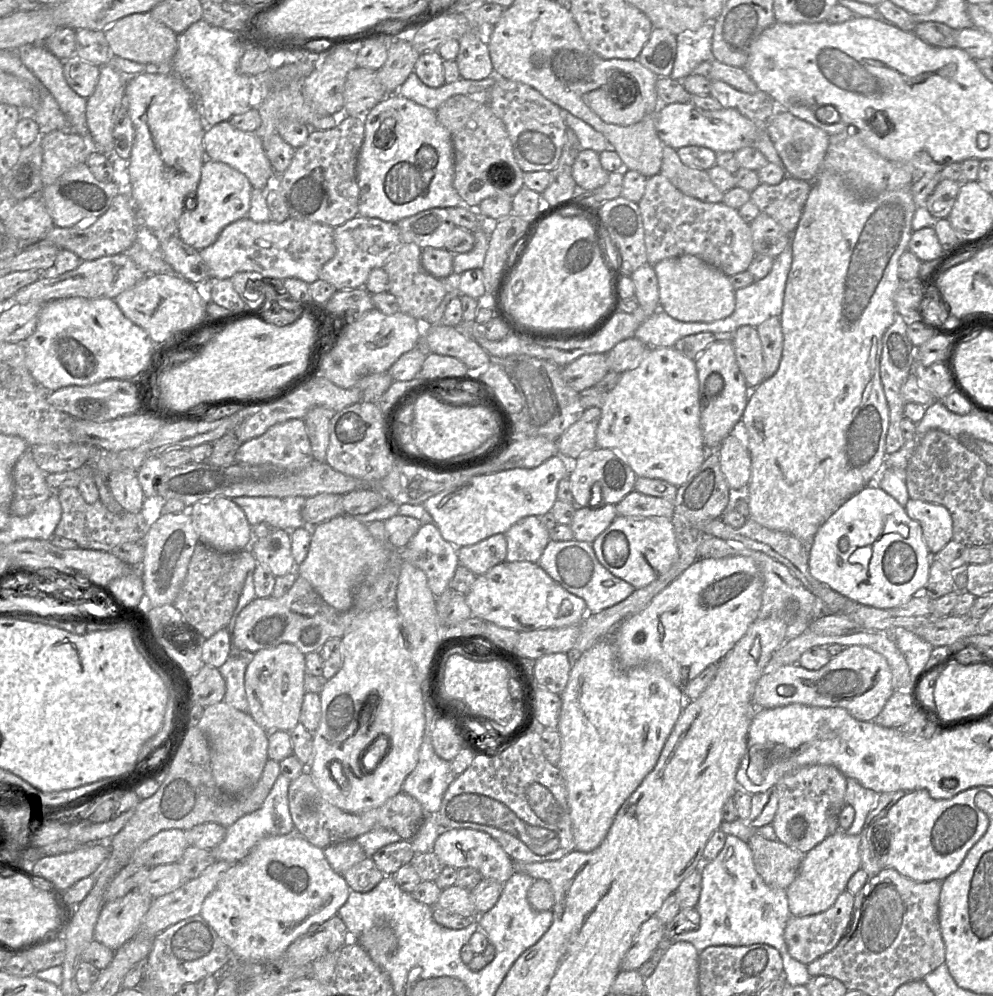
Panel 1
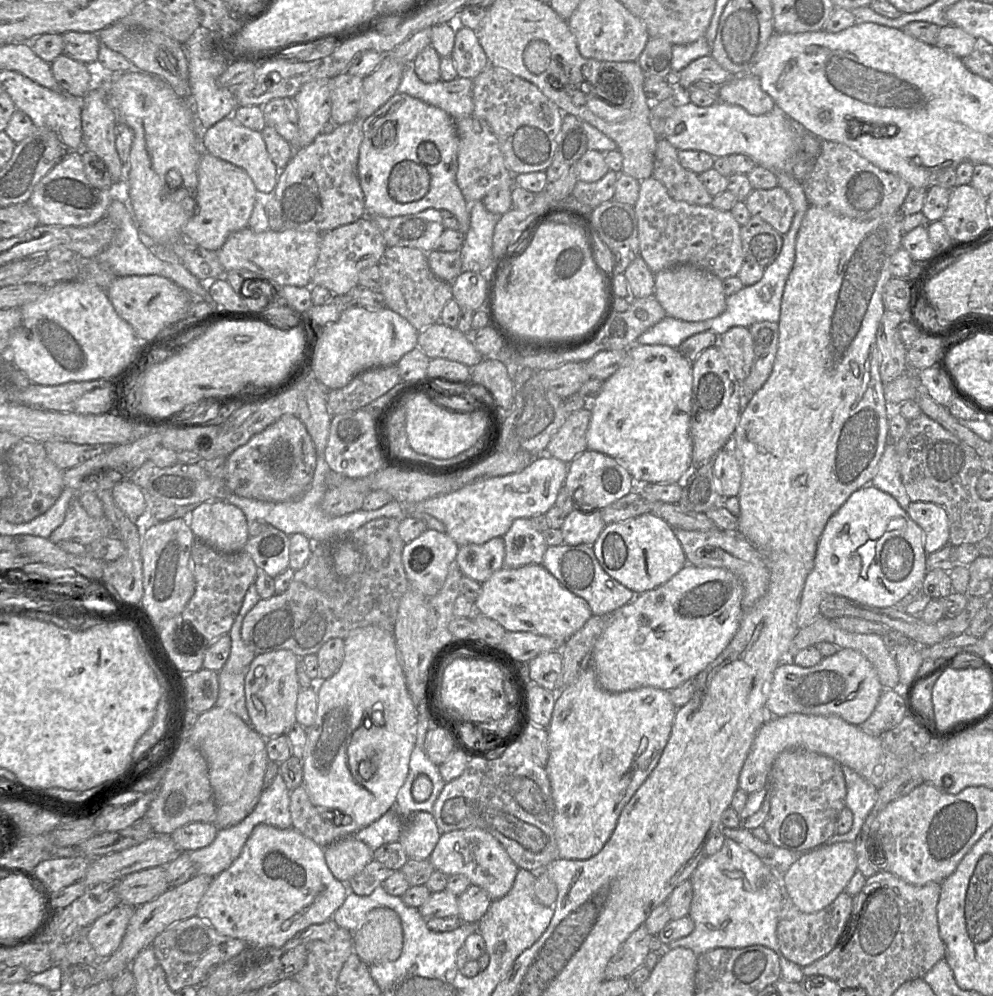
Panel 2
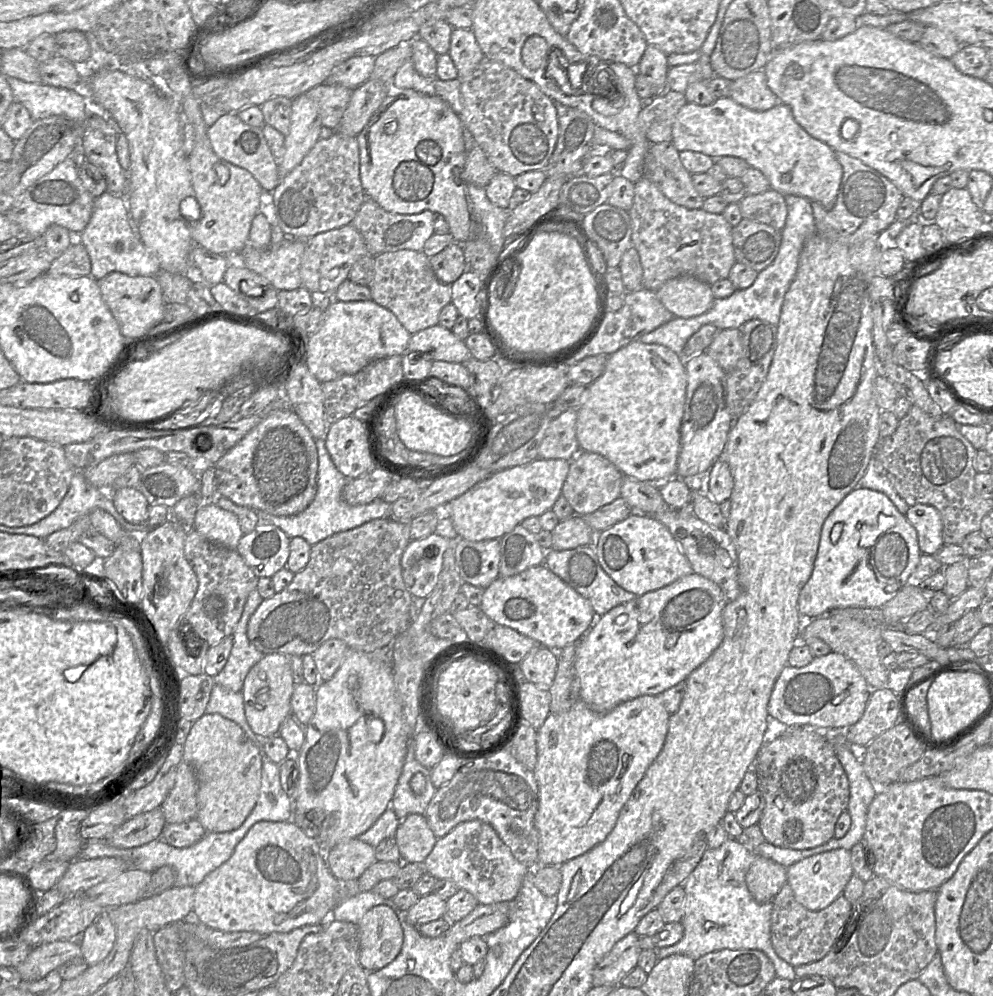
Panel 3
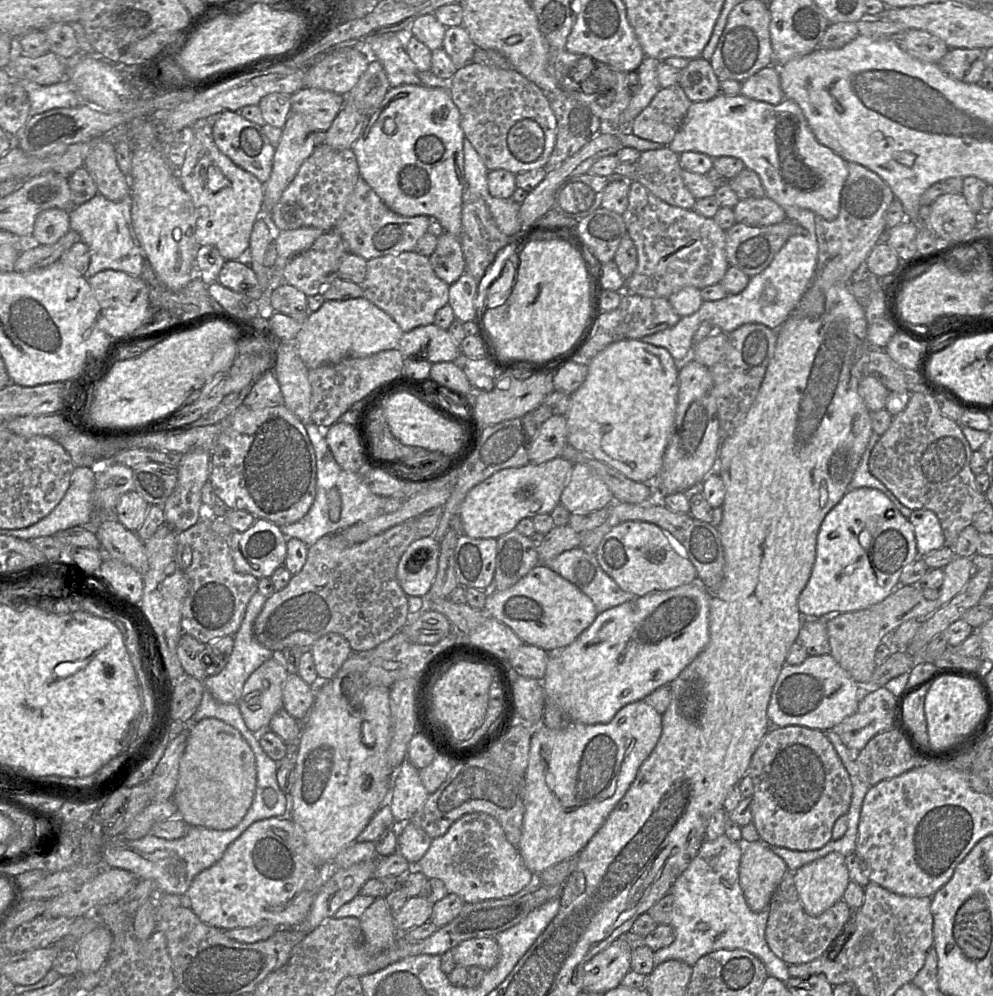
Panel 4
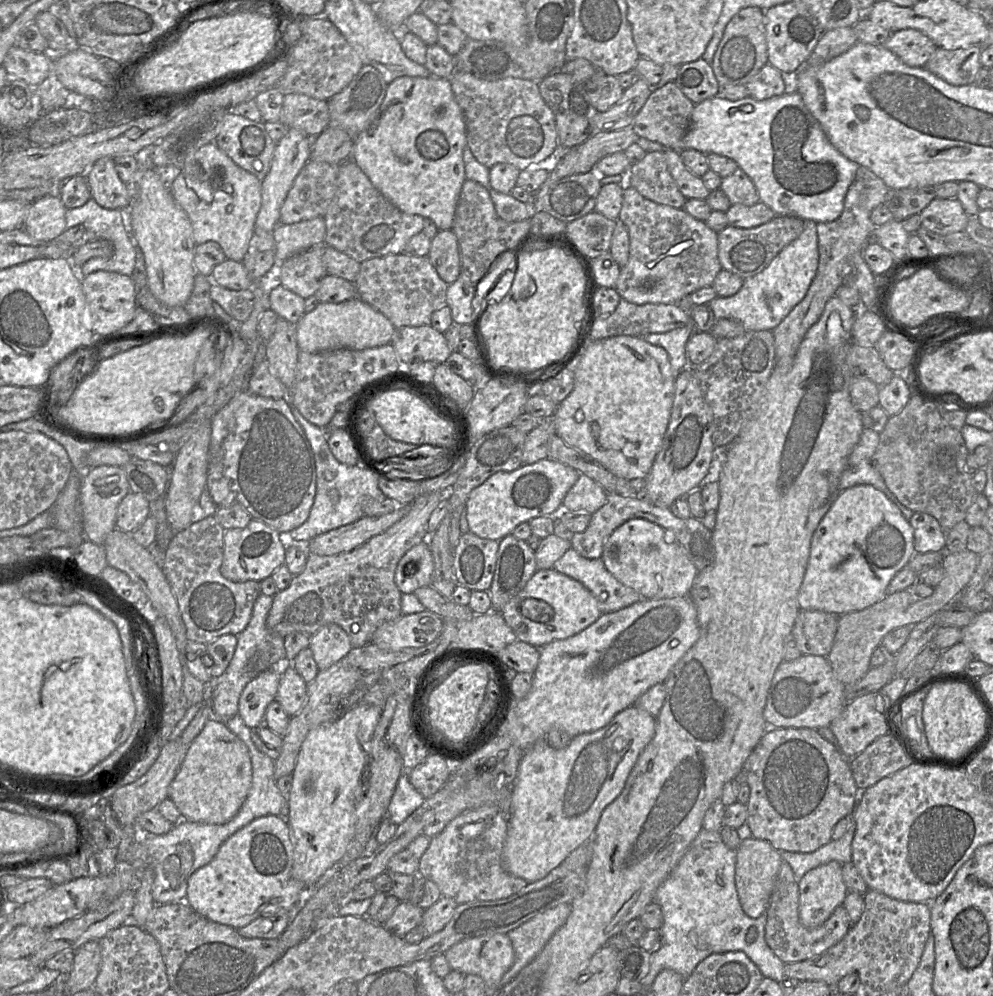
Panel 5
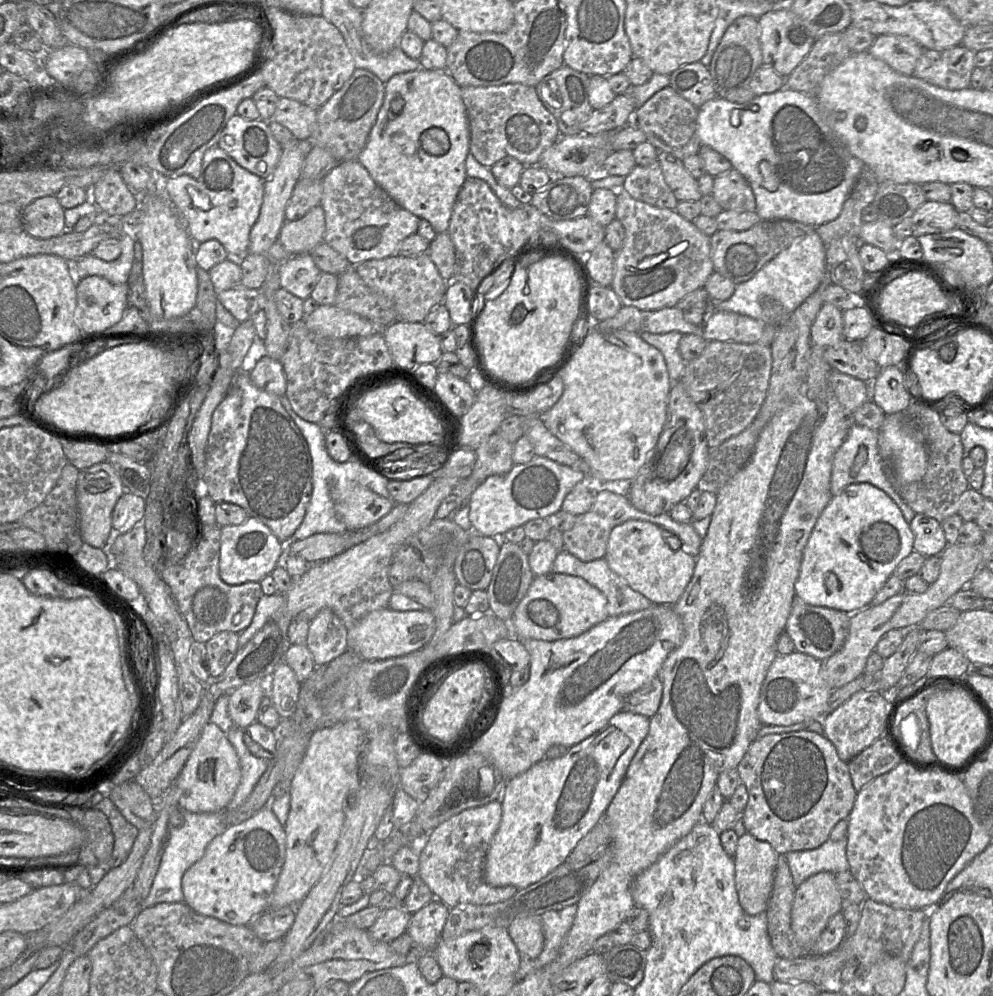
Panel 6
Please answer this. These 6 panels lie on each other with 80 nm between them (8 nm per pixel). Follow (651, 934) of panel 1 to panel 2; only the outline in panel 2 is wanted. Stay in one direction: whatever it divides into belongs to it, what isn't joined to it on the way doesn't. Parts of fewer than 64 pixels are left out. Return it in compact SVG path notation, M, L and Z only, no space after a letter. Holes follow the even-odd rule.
M644 923L640 925L607 964L605 980L627 978L637 968L644 965L650 952L649 945L652 937Z

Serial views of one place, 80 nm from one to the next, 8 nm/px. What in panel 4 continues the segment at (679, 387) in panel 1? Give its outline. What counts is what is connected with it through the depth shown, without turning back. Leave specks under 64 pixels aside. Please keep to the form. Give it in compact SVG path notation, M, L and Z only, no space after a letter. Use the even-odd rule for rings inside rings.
M625 339L608 345L604 350L599 352L595 357L587 361L588 374L582 385L570 394L569 408L565 413L567 423L568 445L575 449L591 454L596 459L608 464L610 467L618 470L627 478L641 483L653 483L663 464L663 457L668 445L672 427L675 421L677 397L679 390L679 371L671 354L663 347L657 347L640 339Z

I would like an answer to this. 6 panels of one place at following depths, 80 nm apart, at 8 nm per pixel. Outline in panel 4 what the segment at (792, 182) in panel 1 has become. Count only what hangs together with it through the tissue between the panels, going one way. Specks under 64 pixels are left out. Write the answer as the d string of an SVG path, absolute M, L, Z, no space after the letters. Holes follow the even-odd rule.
M768 197L739 200L733 208L737 223L749 226L768 226L786 219L785 209Z

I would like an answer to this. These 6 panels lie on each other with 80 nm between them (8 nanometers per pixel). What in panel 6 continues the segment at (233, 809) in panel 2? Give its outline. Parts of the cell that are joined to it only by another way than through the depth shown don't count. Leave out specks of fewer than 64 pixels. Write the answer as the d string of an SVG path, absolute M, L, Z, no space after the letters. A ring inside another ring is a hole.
M209 721L176 778L179 789L178 806L191 813L213 813L225 809L241 780L237 753L225 734Z

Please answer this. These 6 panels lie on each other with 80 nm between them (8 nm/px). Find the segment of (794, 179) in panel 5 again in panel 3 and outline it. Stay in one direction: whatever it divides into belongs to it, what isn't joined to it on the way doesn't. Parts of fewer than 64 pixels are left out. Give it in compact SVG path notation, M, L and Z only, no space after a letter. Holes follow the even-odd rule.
M729 97L718 98L707 106L687 102L676 115L671 142L678 152L701 152L712 157L714 161L723 156L742 158L750 167L760 170L769 180L771 189L783 196L805 197L809 201L819 202L826 210L832 209L835 205L843 175L835 151L807 133L796 122L791 109L781 102L767 111L750 110Z

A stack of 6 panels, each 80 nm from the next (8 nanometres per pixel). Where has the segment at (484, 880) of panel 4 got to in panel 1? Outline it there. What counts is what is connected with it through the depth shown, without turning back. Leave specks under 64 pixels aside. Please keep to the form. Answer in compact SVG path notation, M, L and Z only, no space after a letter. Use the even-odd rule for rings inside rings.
M442 829L435 841L433 852L444 866L478 870L484 879L490 878L505 884L514 874L514 861L489 834L474 829Z

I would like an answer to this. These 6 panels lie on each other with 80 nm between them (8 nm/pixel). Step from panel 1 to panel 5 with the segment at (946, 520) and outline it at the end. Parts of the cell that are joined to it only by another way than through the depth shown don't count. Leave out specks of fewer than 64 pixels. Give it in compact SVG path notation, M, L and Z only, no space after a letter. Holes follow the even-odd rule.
M914 512L909 523L914 530L915 553L946 553L946 534L933 516Z

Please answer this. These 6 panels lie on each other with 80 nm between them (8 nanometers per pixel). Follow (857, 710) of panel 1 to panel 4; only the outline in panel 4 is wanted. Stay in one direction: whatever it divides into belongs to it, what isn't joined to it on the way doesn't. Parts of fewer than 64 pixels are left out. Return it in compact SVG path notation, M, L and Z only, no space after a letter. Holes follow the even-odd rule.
M832 655L811 656L800 665L782 668L773 687L767 716L778 727L799 725L827 731L854 714L862 697L862 687L837 663Z

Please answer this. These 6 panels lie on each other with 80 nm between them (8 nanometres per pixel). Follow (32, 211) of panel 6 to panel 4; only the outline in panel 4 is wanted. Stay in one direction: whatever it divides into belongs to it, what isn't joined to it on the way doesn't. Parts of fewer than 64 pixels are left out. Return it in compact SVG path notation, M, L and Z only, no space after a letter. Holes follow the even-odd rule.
M51 208L38 214L32 238L42 245L53 245L70 230L68 212Z

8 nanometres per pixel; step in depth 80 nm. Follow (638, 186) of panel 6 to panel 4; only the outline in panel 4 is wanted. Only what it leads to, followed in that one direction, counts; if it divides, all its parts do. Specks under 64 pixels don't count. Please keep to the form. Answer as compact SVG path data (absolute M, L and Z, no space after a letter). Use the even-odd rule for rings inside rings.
M667 146L644 151L635 163L636 181L662 201L691 210L697 199L684 184L682 169L679 154Z

